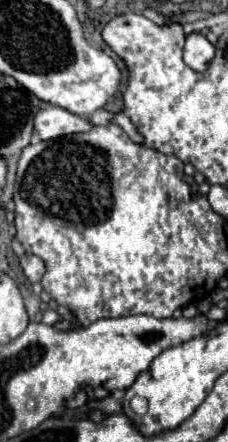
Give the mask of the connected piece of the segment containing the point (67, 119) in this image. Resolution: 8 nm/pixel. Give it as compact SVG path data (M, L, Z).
M47 106L35 116L35 132L39 134L41 140L51 140L75 132L87 132L91 128L93 128L91 120L75 116L59 106Z

